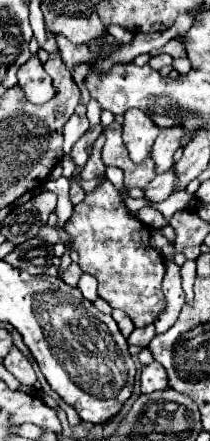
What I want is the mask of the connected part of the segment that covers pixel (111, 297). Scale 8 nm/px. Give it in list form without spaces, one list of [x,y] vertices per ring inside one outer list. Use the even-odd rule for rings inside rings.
[[[109,179],[97,185],[91,193],[85,193],[85,199],[73,207],[73,215],[61,227],[43,225],[39,231],[39,239],[47,243],[65,243],[71,251],[79,253],[79,267],[85,273],[91,273],[99,281],[99,297],[105,299],[113,309],[123,309],[135,327],[145,327],[155,321],[155,317],[163,311],[165,299],[161,291],[161,281],[165,275],[165,261],[163,257],[151,247],[151,227],[131,215],[125,203],[119,201],[119,195]]]

